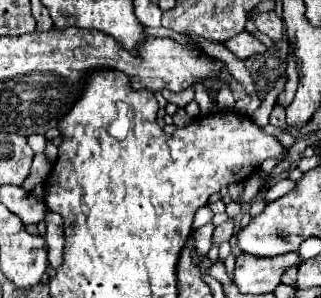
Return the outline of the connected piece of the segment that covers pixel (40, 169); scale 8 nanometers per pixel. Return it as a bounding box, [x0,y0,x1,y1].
[23,153,52,192]

